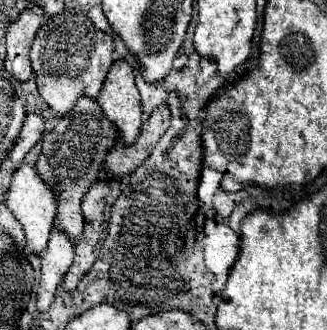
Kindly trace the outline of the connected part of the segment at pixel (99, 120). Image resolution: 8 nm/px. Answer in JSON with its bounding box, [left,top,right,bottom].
[37,97,117,239]

